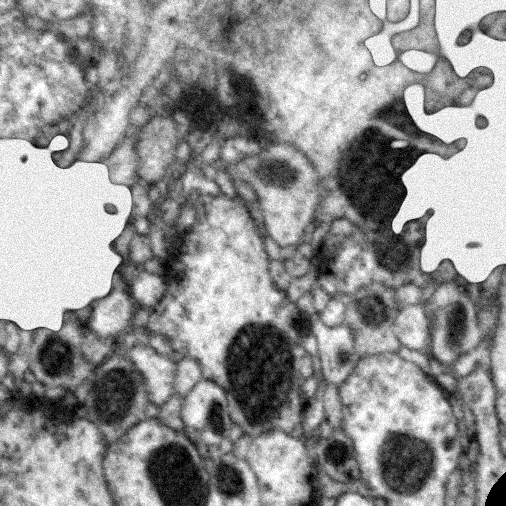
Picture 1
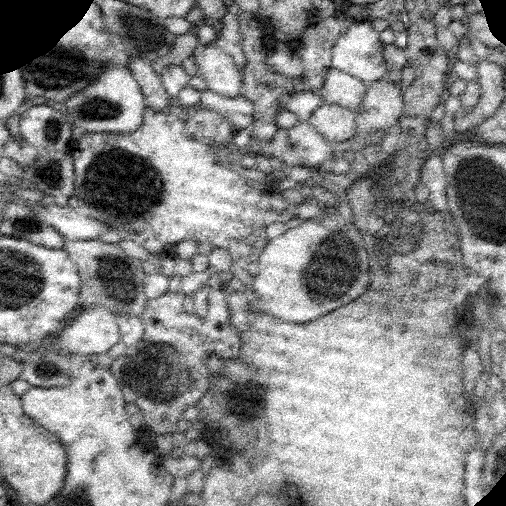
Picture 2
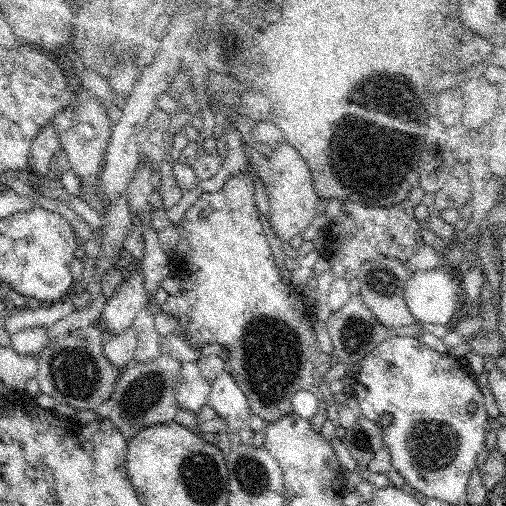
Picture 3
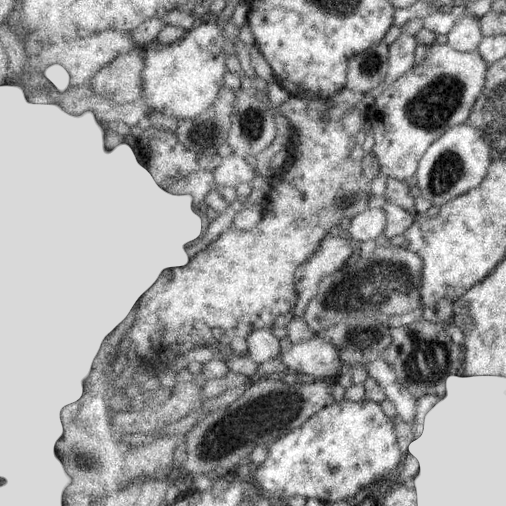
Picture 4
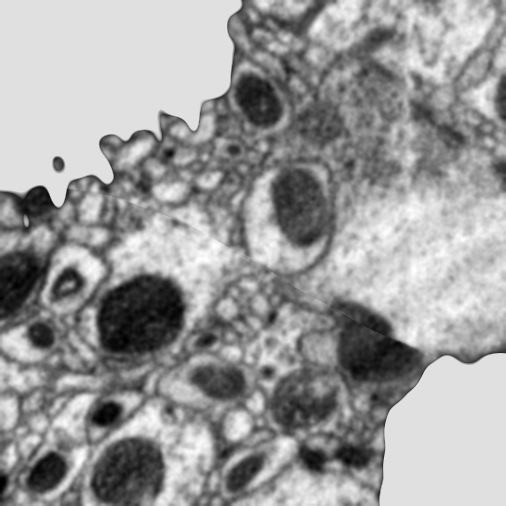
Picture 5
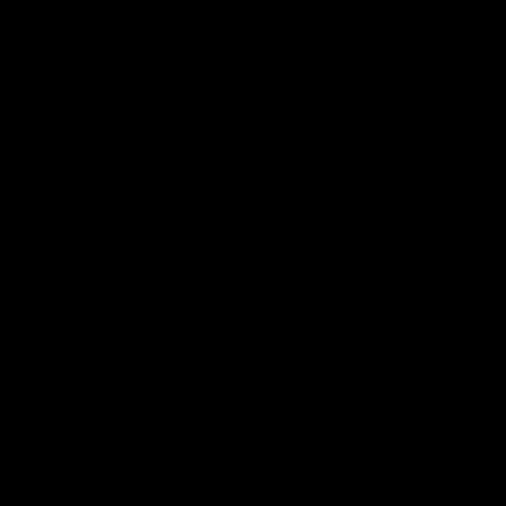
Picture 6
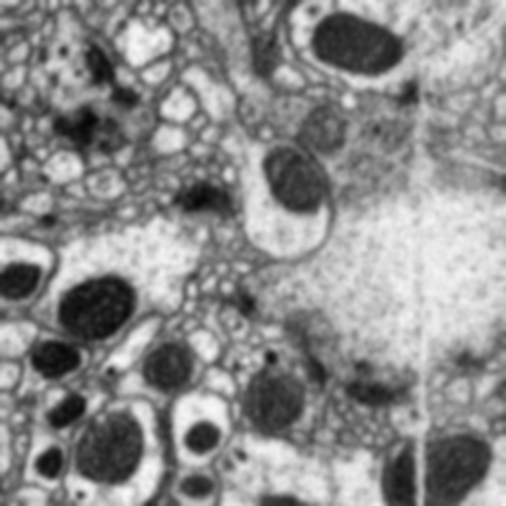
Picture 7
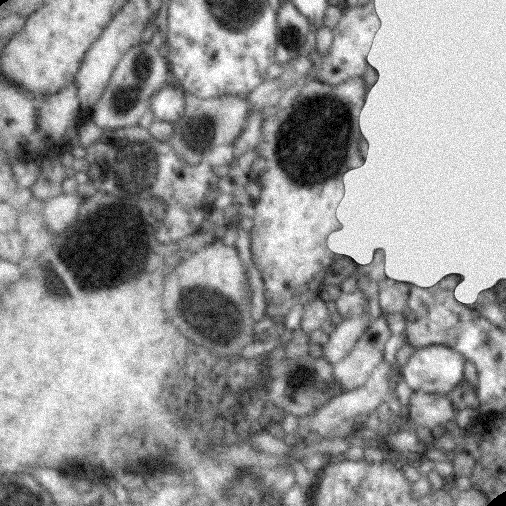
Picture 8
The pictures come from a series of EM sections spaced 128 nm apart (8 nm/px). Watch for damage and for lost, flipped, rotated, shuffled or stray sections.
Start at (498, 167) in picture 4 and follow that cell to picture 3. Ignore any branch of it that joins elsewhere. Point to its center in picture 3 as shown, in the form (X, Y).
(183, 480)

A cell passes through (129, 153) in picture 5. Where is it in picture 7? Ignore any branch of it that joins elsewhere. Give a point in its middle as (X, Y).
(109, 184)

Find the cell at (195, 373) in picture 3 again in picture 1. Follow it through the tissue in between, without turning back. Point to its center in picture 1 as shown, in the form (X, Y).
(158, 373)

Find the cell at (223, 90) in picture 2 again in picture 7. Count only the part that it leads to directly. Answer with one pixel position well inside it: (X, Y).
(62, 168)

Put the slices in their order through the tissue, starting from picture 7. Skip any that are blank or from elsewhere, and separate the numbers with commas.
7, 2, 5, 8, 1, 3, 4

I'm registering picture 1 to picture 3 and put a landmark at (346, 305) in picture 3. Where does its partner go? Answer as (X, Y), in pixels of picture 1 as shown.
(340, 314)

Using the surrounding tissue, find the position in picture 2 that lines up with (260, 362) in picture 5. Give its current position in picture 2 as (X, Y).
(167, 322)

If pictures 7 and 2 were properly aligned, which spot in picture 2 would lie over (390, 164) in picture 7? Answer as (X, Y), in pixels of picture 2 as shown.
(407, 298)

